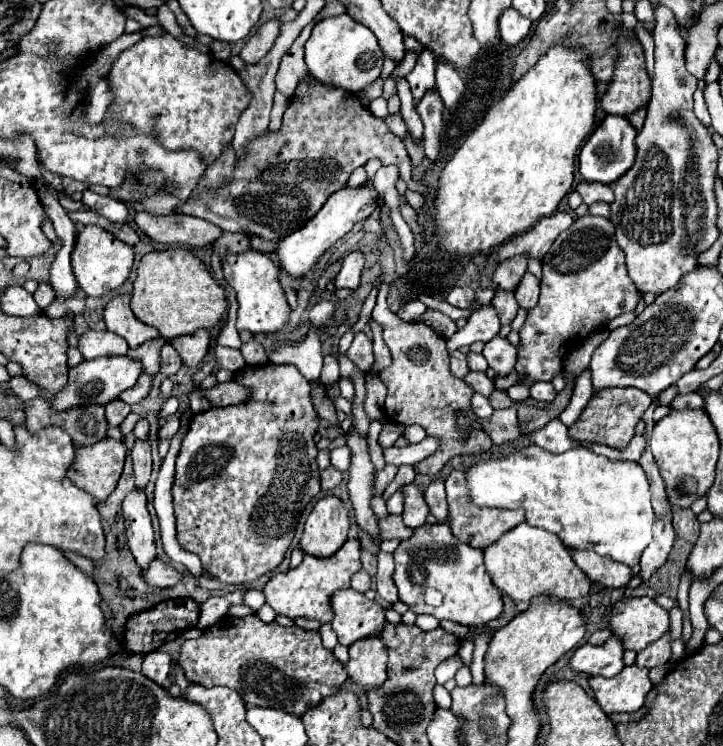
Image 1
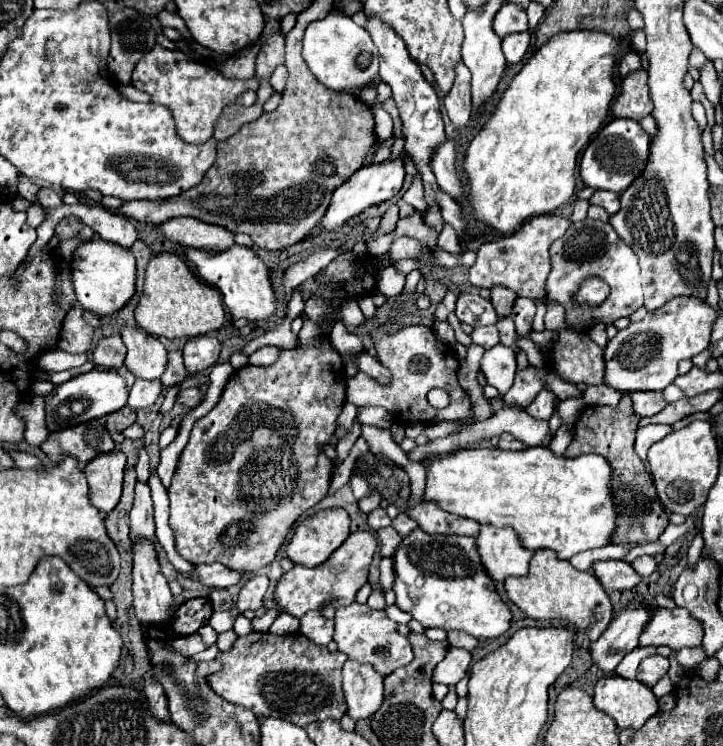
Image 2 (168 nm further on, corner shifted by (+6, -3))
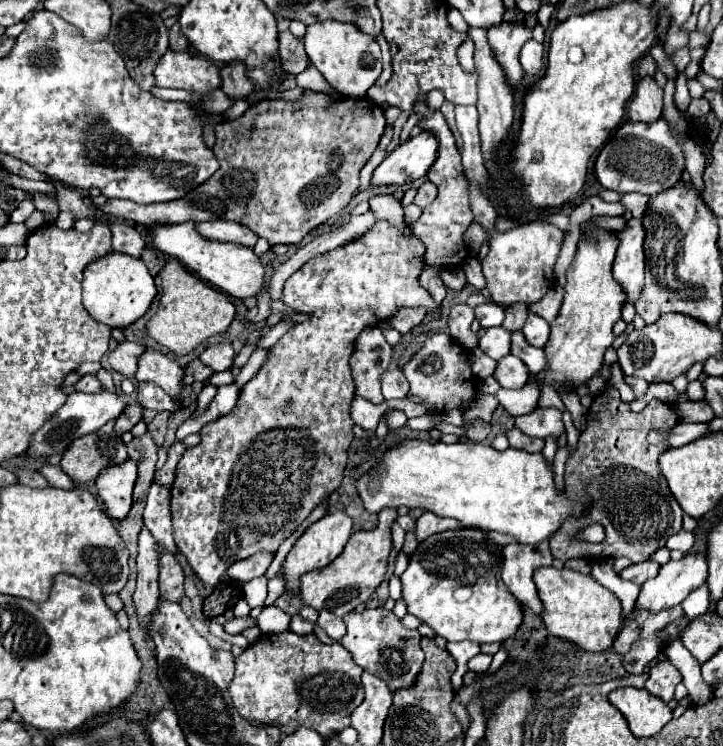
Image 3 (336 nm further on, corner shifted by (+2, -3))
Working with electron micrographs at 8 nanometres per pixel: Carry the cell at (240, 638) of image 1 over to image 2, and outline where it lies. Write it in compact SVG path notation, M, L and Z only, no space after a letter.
M253 631L245 637L237 637L229 651L219 651L217 661L221 663L221 671L209 675L209 687L213 687L213 691L225 701L243 705L257 717L279 717L299 727L307 727L309 723L323 721L327 717L341 719L347 711L341 689L341 667L347 661L347 655L341 655L339 651L331 653L327 647L315 645L301 633L279 637Z

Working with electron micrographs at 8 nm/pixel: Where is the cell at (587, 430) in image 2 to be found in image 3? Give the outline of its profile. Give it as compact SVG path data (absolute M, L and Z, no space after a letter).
M607 387L593 399L593 405L587 411L587 429L579 437L575 455L571 455L565 465L565 495L569 499L581 499L587 493L591 503L581 511L581 515L567 519L565 525L577 533L589 523L601 523L607 537L597 545L569 541L569 537L549 539L555 559L629 557L633 563L641 563L657 549L665 547L665 541L673 533L681 531L683 509L669 491L657 465L659 455L669 449L669 443L651 445L647 441L647 433L651 429L665 433L677 423L679 417L675 407L671 409L657 399L651 401L645 411L633 413L629 405L619 399L619 391L615 387Z

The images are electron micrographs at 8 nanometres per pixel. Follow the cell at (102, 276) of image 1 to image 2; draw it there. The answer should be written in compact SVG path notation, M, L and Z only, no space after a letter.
M99 237L83 241L71 257L71 277L75 297L83 309L95 315L109 315L121 309L135 293L135 257L129 249L117 247Z

